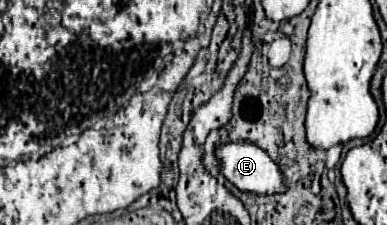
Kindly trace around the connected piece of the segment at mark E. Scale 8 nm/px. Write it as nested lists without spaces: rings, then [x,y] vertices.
[[[235,140],[235,142],[223,142],[215,146],[215,156],[219,160],[219,172],[241,192],[249,192],[255,196],[273,196],[283,194],[289,190],[283,172],[279,170],[277,162],[271,160],[271,156],[259,148],[257,144],[249,140]]]

